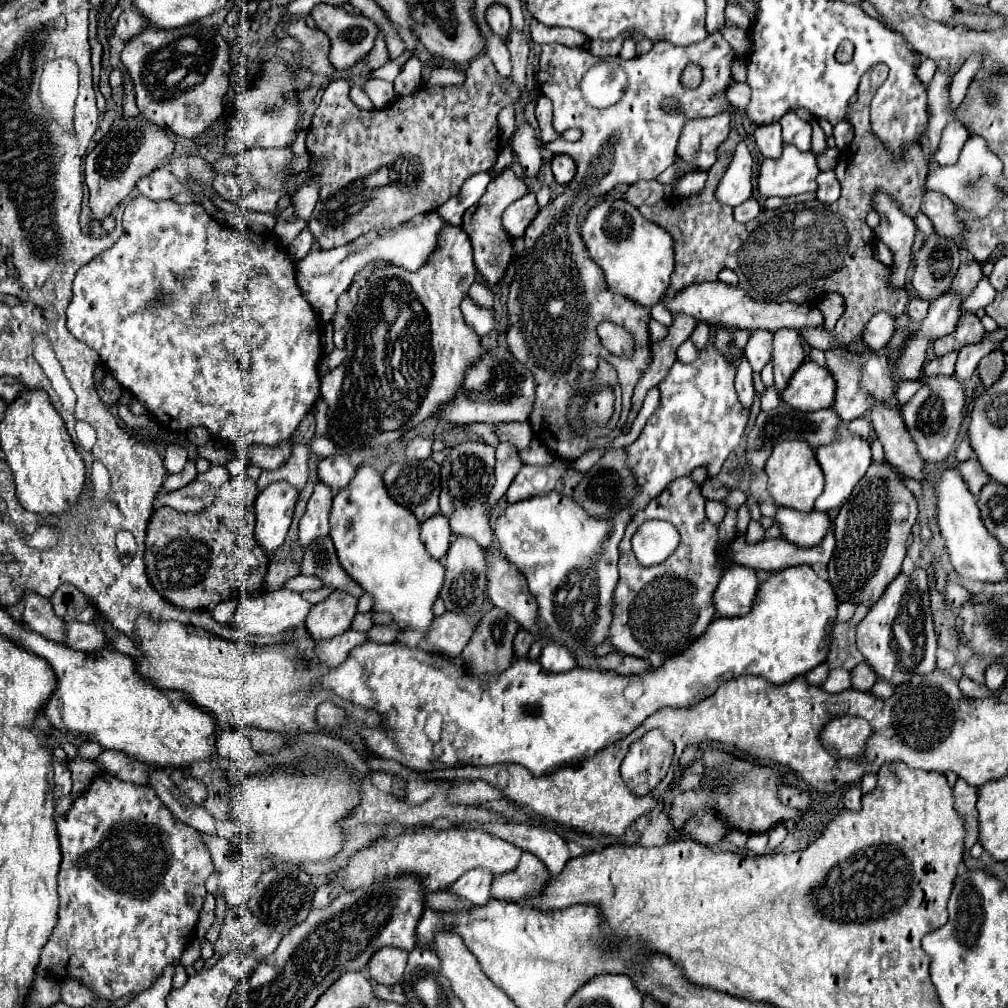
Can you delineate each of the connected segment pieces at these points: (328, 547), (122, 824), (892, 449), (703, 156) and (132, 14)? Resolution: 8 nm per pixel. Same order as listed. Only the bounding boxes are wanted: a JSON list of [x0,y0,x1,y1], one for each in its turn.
[[302,537,364,597],[40,773,214,1001],[870,401,924,481],[678,113,730,171],[114,7,144,41]]

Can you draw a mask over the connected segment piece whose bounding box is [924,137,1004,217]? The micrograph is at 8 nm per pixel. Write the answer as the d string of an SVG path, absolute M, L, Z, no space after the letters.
M970 137L960 153L958 163L952 167L938 167L934 173L928 173L924 185L930 191L940 191L948 195L948 199L954 205L960 205L962 209L974 213L976 217L986 217L1004 197L1004 193L996 189L1000 173L1002 173L1002 161L986 147L986 141L982 137Z

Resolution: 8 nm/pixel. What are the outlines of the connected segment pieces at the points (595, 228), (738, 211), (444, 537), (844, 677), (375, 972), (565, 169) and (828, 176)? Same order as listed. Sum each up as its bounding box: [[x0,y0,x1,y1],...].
[[580,199,674,307],[734,197,760,223],[420,513,452,559],[822,667,852,693],[368,949,408,985],[552,155,576,185],[816,171,840,203]]

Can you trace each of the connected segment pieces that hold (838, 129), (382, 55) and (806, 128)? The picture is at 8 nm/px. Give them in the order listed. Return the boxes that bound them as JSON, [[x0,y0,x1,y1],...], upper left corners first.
[[834,121,854,151],[366,29,390,69],[780,113,812,151]]

